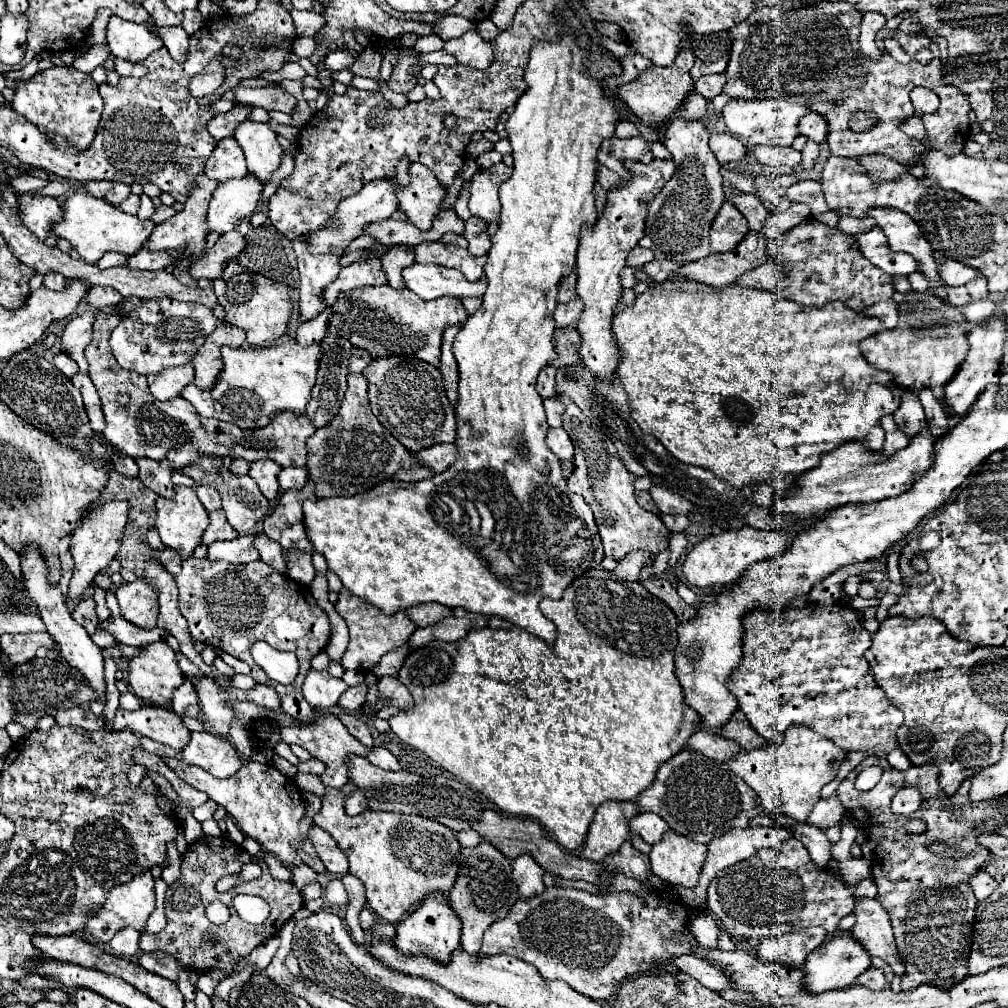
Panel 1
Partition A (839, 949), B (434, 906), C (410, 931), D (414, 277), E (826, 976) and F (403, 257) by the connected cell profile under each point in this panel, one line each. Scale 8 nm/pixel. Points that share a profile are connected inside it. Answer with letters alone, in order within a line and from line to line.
A E
B C
D
F

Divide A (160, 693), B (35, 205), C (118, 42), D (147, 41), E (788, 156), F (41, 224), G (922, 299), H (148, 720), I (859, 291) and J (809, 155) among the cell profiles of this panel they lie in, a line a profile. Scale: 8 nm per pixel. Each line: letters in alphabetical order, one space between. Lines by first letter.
A
B F
C D
E
G
H
I
J

